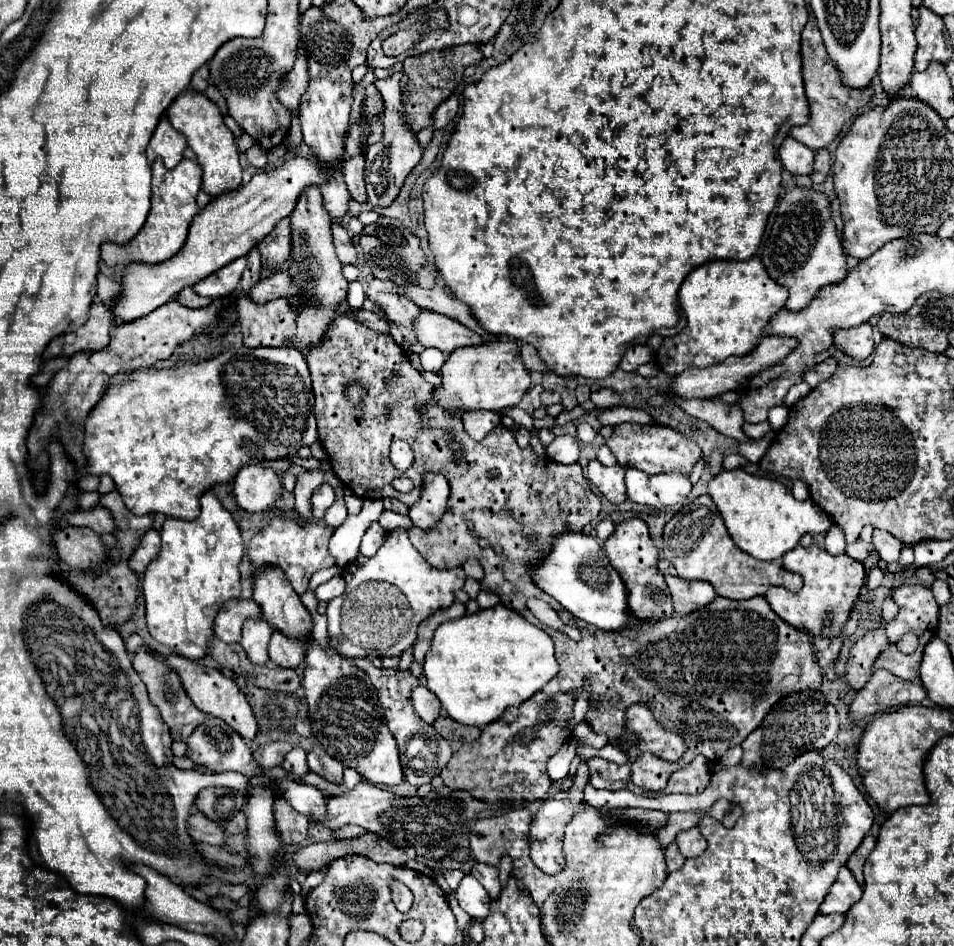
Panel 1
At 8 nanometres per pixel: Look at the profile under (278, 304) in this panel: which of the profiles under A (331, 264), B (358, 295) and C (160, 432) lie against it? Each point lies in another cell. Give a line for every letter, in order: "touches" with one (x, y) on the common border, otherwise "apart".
A: touches (295, 323)
B: apart
C: touches (265, 346)

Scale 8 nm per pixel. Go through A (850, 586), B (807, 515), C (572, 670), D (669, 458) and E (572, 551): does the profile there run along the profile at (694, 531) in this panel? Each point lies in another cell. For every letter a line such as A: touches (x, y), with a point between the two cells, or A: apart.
A: touches (784, 586)
B: touches (732, 538)
C: touches (741, 599)
D: apart
E: apart

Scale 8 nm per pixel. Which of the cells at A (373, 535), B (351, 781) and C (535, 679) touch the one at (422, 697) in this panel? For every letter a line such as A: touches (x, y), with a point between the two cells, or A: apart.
A: apart
B: apart
C: touches (434, 694)

